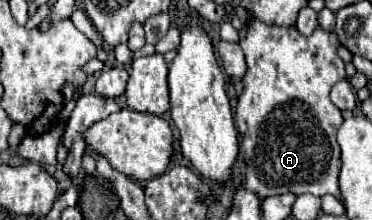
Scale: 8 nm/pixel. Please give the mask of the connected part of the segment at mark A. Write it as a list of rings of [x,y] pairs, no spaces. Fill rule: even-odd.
[[[250,19],[247,22],[246,38],[240,40],[240,46],[244,50],[244,56],[246,56],[246,74],[242,78],[244,82],[244,90],[238,98],[238,106],[236,106],[236,128],[240,132],[240,138],[242,138],[242,150],[244,150],[244,160],[246,160],[246,186],[248,190],[256,192],[260,198],[268,198],[268,196],[274,196],[274,194],[286,194],[286,192],[292,192],[292,194],[304,194],[304,192],[310,192],[314,196],[326,196],[326,194],[332,194],[336,200],[342,200],[342,194],[340,194],[340,188],[338,188],[338,172],[340,172],[340,148],[336,144],[336,130],[338,126],[344,122],[340,110],[332,104],[330,100],[330,88],[340,82],[342,78],[346,78],[346,72],[344,72],[344,62],[340,60],[338,56],[338,38],[334,38],[334,32],[326,32],[322,30],[320,26],[310,34],[310,36],[302,36],[298,34],[298,30],[294,26],[283,27],[275,25],[267,25],[258,19]]]

